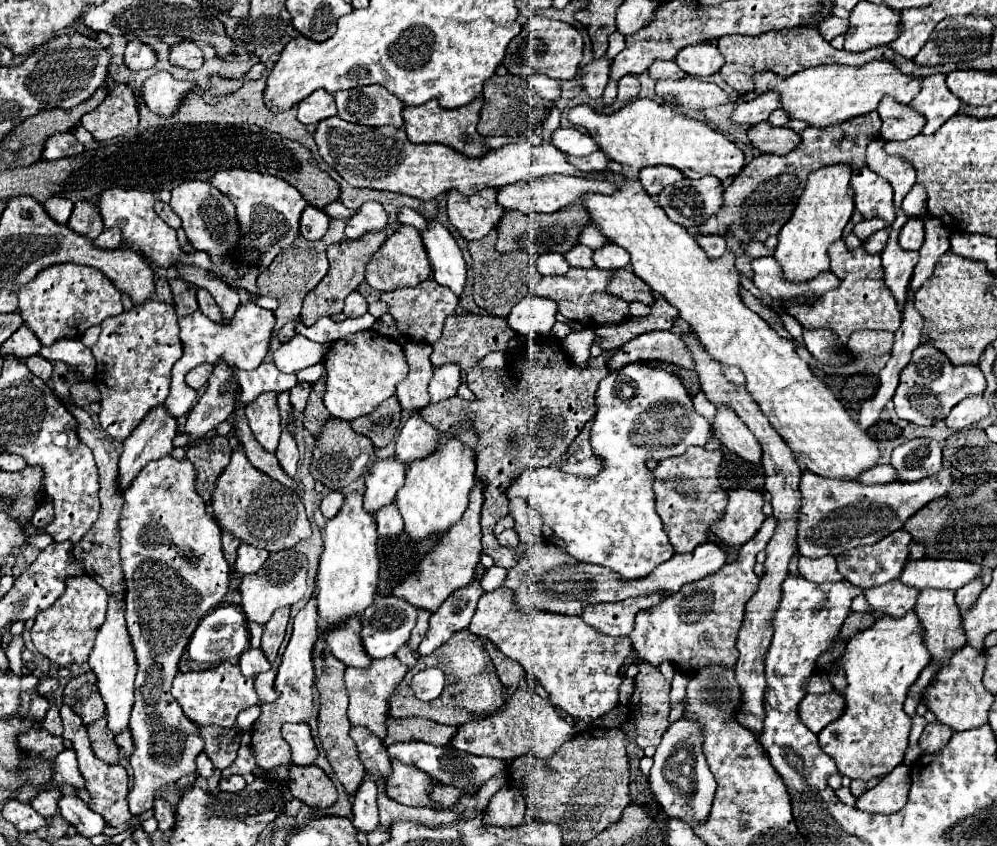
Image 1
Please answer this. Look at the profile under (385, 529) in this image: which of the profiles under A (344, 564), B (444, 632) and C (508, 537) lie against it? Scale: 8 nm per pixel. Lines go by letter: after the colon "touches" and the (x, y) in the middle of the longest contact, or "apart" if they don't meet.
A: touches (376, 524)
B: apart
C: apart

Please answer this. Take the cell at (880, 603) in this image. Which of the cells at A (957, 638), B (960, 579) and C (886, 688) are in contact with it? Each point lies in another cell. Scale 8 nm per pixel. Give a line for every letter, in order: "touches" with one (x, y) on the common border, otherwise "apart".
A: touches (916, 599)
B: touches (907, 584)
C: touches (895, 616)

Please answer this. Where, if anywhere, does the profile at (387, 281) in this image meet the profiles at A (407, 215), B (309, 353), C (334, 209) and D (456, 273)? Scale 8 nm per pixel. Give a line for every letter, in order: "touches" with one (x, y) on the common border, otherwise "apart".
A: touches (411, 225)
B: apart
C: apart
D: touches (426, 253)

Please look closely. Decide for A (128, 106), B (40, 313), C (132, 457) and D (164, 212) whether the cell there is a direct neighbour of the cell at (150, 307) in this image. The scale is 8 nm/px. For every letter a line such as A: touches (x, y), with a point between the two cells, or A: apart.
A: apart
B: touches (110, 316)
C: touches (141, 422)
D: apart

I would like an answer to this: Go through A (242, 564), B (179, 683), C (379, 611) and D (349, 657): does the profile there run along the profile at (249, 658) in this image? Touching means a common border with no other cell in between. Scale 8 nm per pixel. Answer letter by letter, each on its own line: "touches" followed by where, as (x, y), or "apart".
A: apart
B: touches (244, 674)
C: apart
D: apart

